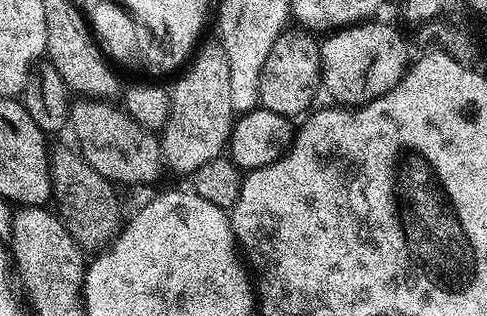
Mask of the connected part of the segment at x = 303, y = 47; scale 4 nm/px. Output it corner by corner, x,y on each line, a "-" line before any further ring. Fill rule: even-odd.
285,28
278,40
274,40
274,48
270,48
270,56
266,56
266,64
262,64
258,80
260,105
270,112
286,116
289,120
295,119
295,114
303,115
313,109
312,97
315,96
316,89
319,91
322,86
321,43
317,35
308,28
292,29

